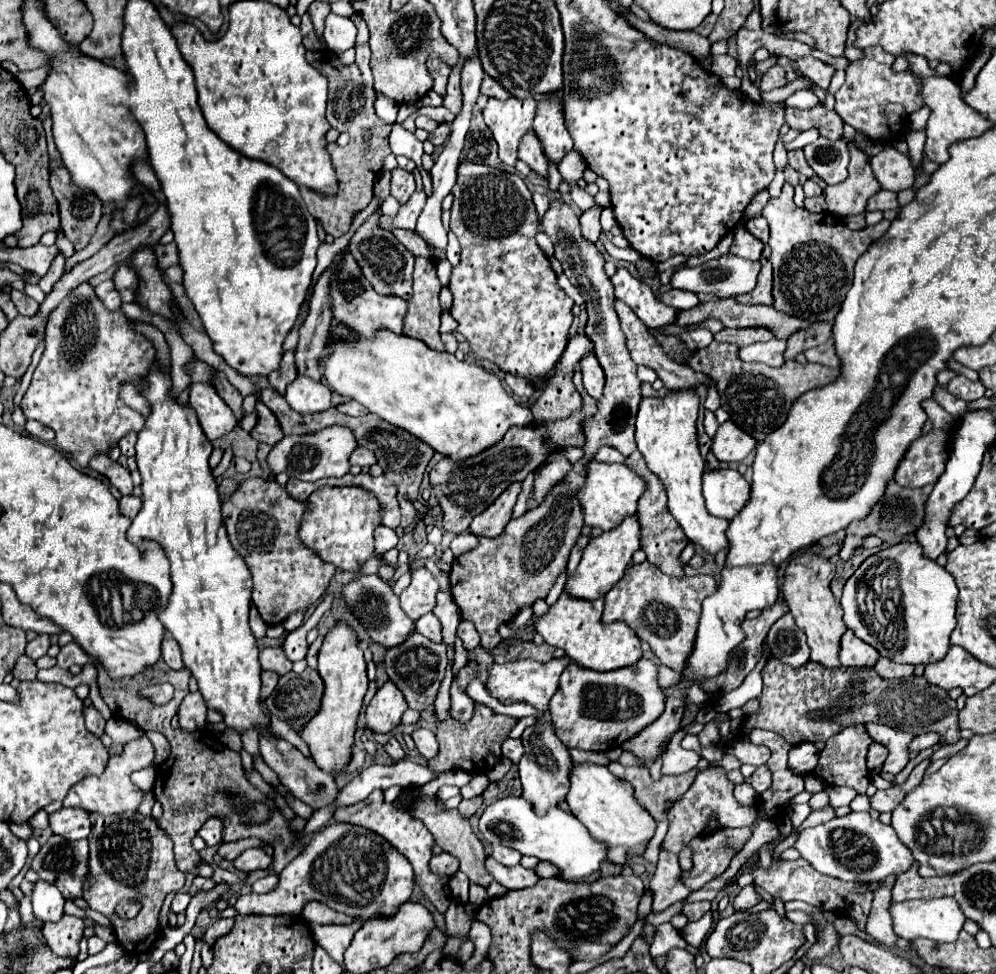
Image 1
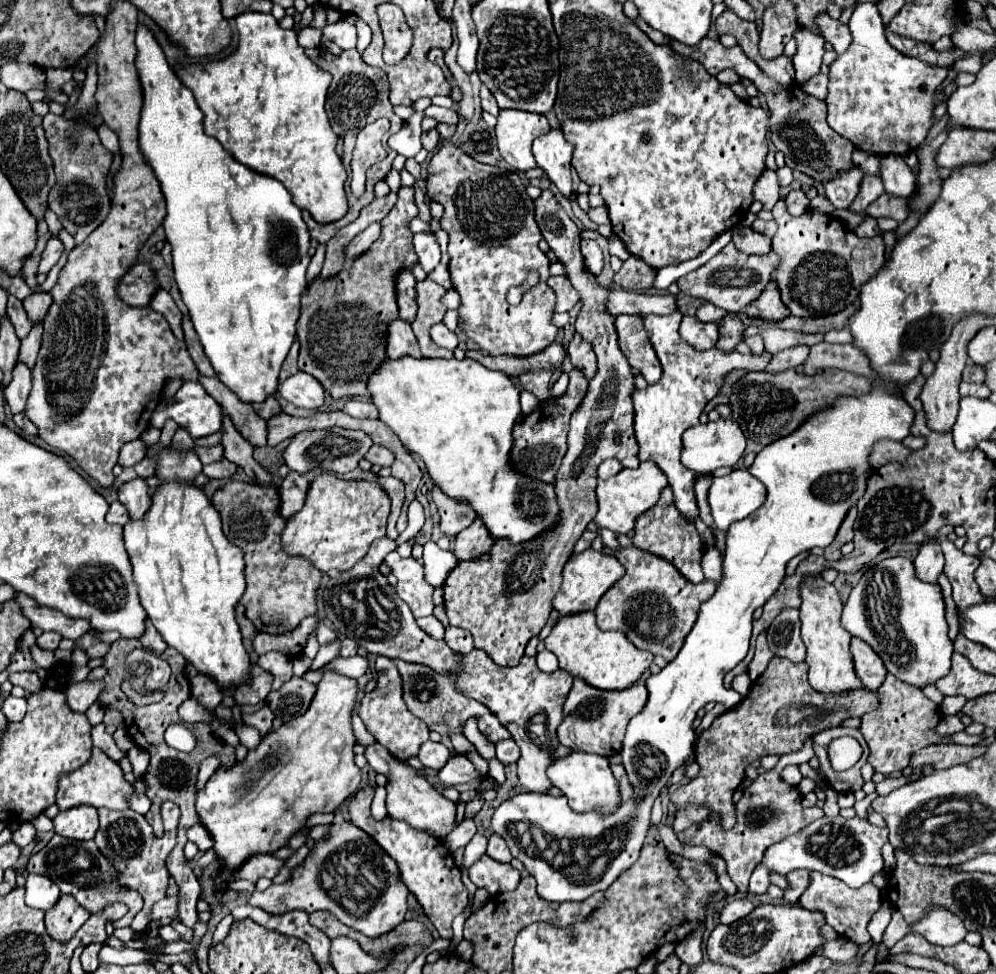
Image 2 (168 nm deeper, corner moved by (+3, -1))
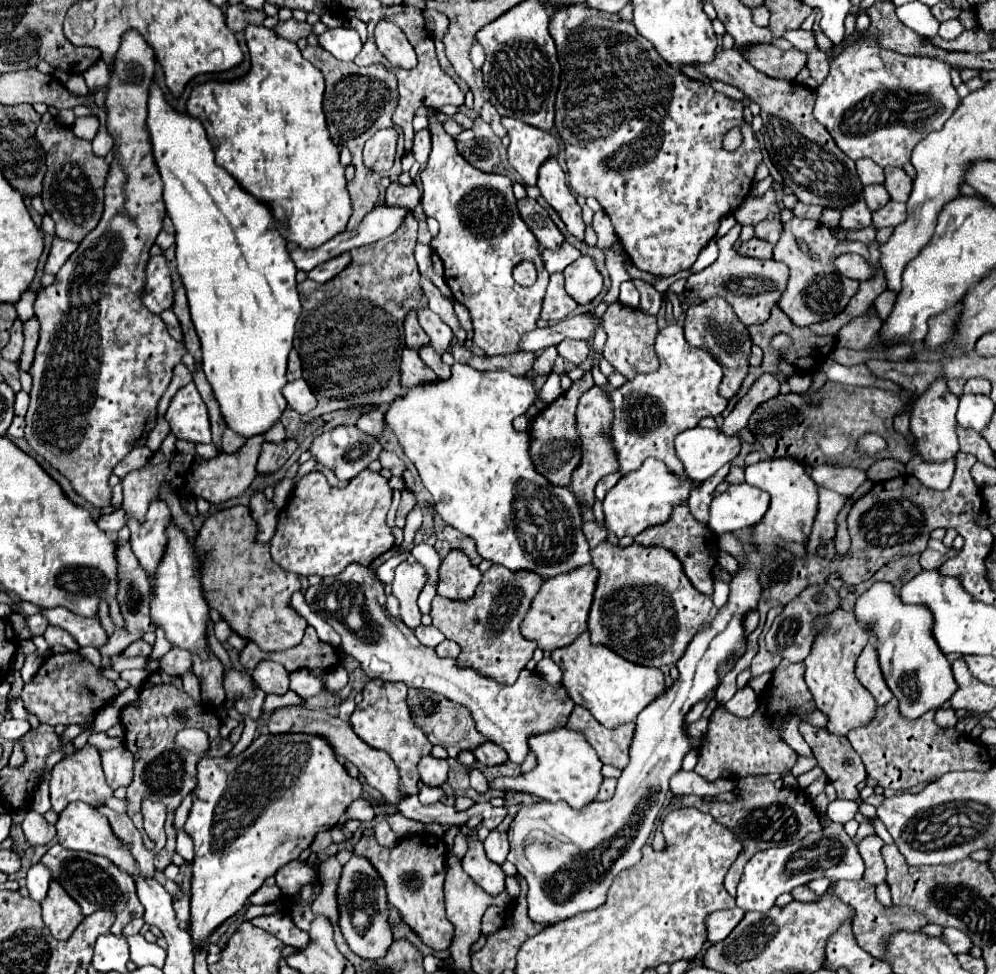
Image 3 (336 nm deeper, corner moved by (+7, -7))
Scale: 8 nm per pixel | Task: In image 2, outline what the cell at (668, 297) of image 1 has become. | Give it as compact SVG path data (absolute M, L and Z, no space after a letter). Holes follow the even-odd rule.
M612 289L606 301L608 315L670 315L676 309L674 295L646 295L636 291Z

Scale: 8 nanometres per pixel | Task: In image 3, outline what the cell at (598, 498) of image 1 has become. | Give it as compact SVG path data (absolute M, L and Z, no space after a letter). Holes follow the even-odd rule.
M646 459L640 469L622 475L622 479L606 493L606 497L602 501L606 529L610 533L614 533L618 539L622 539L626 535L636 537L646 527L664 523L664 521L668 521L674 505L686 503L688 493L694 485L698 485L698 483L690 481L690 479L682 483L680 479L676 479L662 461Z

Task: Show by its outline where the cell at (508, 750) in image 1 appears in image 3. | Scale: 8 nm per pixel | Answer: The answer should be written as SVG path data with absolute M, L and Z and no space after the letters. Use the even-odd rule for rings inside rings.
M492 741L482 743L482 745L474 751L474 755L476 755L476 759L478 759L480 763L484 763L484 765L502 765L502 763L508 761L508 753L506 753L500 745L496 745L496 743L492 743Z

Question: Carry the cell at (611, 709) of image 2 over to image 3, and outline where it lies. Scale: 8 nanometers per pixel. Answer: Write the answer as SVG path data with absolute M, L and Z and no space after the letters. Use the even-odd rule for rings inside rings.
M576 705L568 717L566 727L570 731L582 733L586 737L586 741L594 747L594 751L598 753L602 763L614 765L618 769L626 767L628 763L628 747L632 741L632 731L634 731L634 723L624 723L618 725L614 729L608 729L604 725L600 725L592 713L588 713L584 707Z

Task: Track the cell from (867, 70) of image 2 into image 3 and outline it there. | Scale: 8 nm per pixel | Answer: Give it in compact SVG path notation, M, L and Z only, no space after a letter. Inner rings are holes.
M858 13L856 31L860 33L860 37L854 43L846 45L844 51L830 63L828 77L816 89L818 99L814 107L814 117L828 129L836 145L850 159L856 161L868 157L880 167L902 167L904 163L910 161L910 153L916 147L916 143L924 139L930 131L940 129L952 115L952 109L960 103L960 99L956 95L956 89L952 87L948 63L924 57L906 57L882 49L878 39L868 37L868 29L870 29L868 13Z

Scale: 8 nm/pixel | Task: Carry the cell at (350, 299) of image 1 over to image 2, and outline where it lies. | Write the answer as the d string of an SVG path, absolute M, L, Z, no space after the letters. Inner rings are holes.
M396 319L390 323L390 331L388 331L388 357L396 361L396 359L406 357L406 355L416 357L416 359L422 357L410 323Z

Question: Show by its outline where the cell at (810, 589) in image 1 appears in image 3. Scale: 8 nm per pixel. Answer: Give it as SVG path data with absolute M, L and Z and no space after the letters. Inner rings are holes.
M834 609L832 613L816 619L816 623L820 621L824 621L824 625L816 631L810 655L804 659L804 679L816 701L816 707L828 715L828 731L834 735L846 735L850 729L868 723L876 713L874 697L854 675L854 663L870 637L862 627L858 627L854 615L842 609Z

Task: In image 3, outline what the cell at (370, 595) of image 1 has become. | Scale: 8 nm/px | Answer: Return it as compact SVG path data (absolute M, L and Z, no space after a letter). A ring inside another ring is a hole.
M352 563L340 575L322 579L320 585L314 585L306 591L306 603L316 615L336 629L336 633L342 637L342 649L346 655L352 655L356 661L360 661L370 679L404 681L408 687L430 689L458 705L468 707L476 721L476 729L490 741L504 747L512 763L522 765L530 753L528 739L532 735L542 735L556 727L564 727L574 707L562 685L550 685L534 671L522 669L514 685L502 685L496 679L480 675L472 667L460 667L456 659L438 657L434 649L424 647L416 639L414 631L406 627L404 621L386 611L384 585L370 565Z

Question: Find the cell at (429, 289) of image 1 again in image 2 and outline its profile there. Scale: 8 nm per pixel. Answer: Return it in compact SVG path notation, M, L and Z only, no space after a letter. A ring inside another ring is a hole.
M430 279L418 283L416 289L418 289L418 317L412 323L412 329L418 339L420 351L424 357L450 359L452 351L446 351L446 349L434 345L434 341L430 339L430 327L434 323L442 321L442 317L446 313L446 307L442 305L442 297L444 297L446 289Z

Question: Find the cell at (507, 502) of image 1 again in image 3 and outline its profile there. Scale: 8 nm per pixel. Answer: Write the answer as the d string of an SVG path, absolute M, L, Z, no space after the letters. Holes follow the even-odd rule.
M450 549L440 567L438 595L448 599L468 599L474 595L476 585L480 583L482 573L464 551Z

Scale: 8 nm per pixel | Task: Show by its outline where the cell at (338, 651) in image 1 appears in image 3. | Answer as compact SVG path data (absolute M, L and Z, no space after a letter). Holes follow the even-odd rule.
M278 733L278 735L260 735L258 739L254 739L250 743L250 747L240 753L238 757L232 757L232 759L214 759L214 757L202 757L202 761L198 763L198 785L194 789L194 805L190 809L190 815L188 815L188 821L184 825L184 831L192 837L194 841L194 849L196 849L196 855L194 855L194 863L192 863L192 917L190 917L190 935L192 935L192 943L194 947L204 947L206 945L206 939L208 935L228 917L232 917L236 911L240 911L248 897L262 887L264 879L266 877L272 877L280 867L284 867L286 863L290 863L292 859L298 859L298 855L312 843L314 835L318 831L324 831L324 829L330 829L334 827L340 817L342 817L342 811L354 801L358 799L362 793L362 783L354 777L348 775L348 771L344 769L342 763L338 763L336 759L336 751L332 749L330 741L322 735L308 735L308 733Z

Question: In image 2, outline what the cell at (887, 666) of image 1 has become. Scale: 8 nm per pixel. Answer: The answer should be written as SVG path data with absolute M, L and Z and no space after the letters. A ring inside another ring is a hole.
M888 675L876 695L880 699L878 707L860 717L860 731L870 747L868 763L874 767L874 771L884 775L902 773L910 765L910 757L918 749L928 745L954 743L950 741L950 735L936 733L936 725L942 719L940 709L920 689L914 689L912 685L902 683L894 675Z

